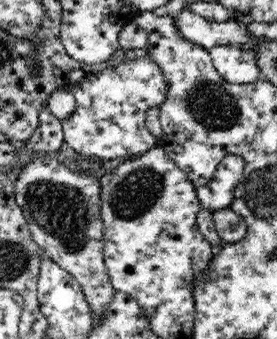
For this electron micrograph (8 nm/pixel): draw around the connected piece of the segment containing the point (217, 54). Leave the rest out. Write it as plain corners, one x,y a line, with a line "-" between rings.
234,44
219,45
209,49
216,71
228,83
250,83
261,79
257,67
258,54
254,48
238,48

